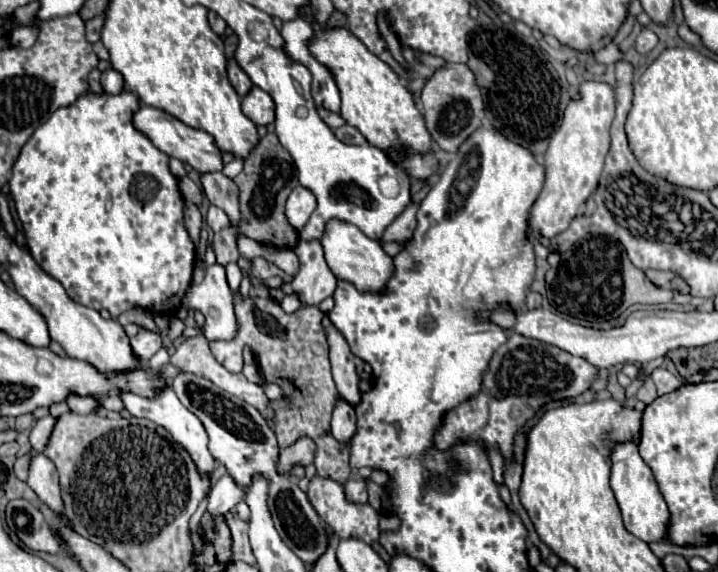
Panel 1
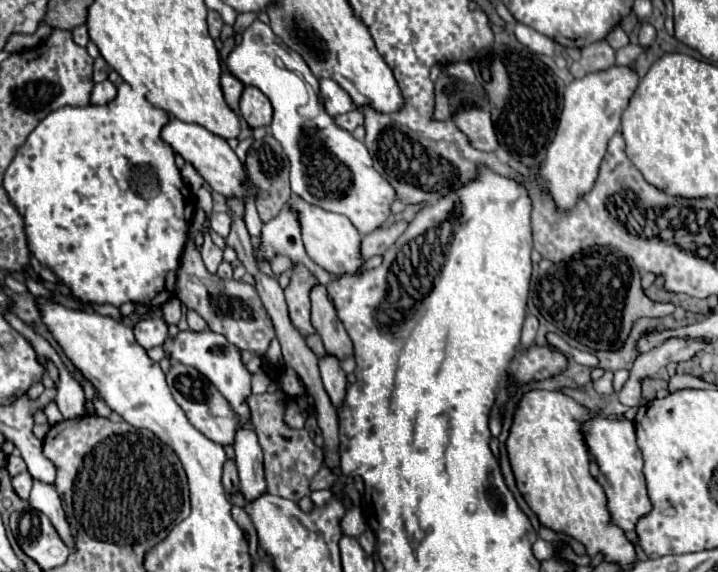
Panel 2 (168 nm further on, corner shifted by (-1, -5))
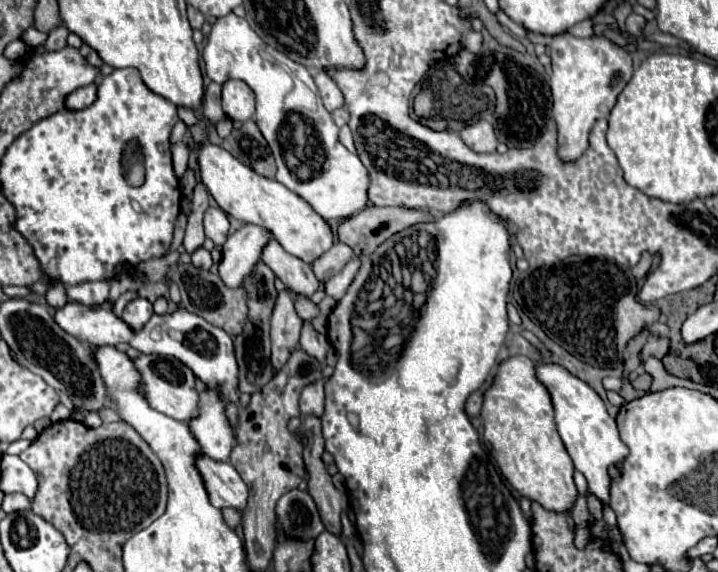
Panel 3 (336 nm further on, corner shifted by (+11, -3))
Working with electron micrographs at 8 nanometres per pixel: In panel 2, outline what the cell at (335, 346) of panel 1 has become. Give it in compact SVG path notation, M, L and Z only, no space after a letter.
M322 284L312 286L310 302L312 302L312 326L320 334L328 354L336 354L340 360L352 354L352 342L336 316L334 304L328 300L326 286Z

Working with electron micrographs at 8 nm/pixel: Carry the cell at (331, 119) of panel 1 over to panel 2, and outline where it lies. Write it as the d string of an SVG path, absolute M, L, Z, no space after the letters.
M352 110L352 112L348 112L348 114L336 116L334 120L336 120L338 126L342 126L342 128L346 128L346 130L352 132L356 126L360 126L360 124L364 122L364 116L362 116L358 110Z

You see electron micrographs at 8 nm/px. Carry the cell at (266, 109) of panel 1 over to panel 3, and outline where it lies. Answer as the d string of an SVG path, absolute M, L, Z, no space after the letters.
M228 80L222 86L222 108L228 114L228 118L246 122L254 116L254 106L254 92L242 80Z

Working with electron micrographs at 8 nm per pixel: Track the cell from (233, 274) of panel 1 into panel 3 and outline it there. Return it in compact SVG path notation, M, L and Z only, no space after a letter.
M198 248L194 254L192 254L192 264L196 268L202 268L202 270L210 270L212 268L212 256L206 248Z

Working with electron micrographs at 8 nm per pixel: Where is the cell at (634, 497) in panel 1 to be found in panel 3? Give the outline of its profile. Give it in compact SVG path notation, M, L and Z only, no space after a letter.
M550 362L536 366L536 376L548 388L548 392L552 396L558 434L560 434L560 438L562 438L562 442L564 442L564 446L566 446L566 450L574 462L574 468L586 476L588 490L602 504L610 504L612 476L610 476L608 468L620 466L628 456L628 448L620 440L616 420L608 416L602 398L586 382L572 376L562 366L556 366Z

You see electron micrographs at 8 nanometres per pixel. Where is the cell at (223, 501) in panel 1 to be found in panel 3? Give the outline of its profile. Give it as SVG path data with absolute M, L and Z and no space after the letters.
M204 390L200 394L200 416L190 420L188 426L206 456L210 456L212 460L228 462L234 434L224 416L224 406L214 390Z

